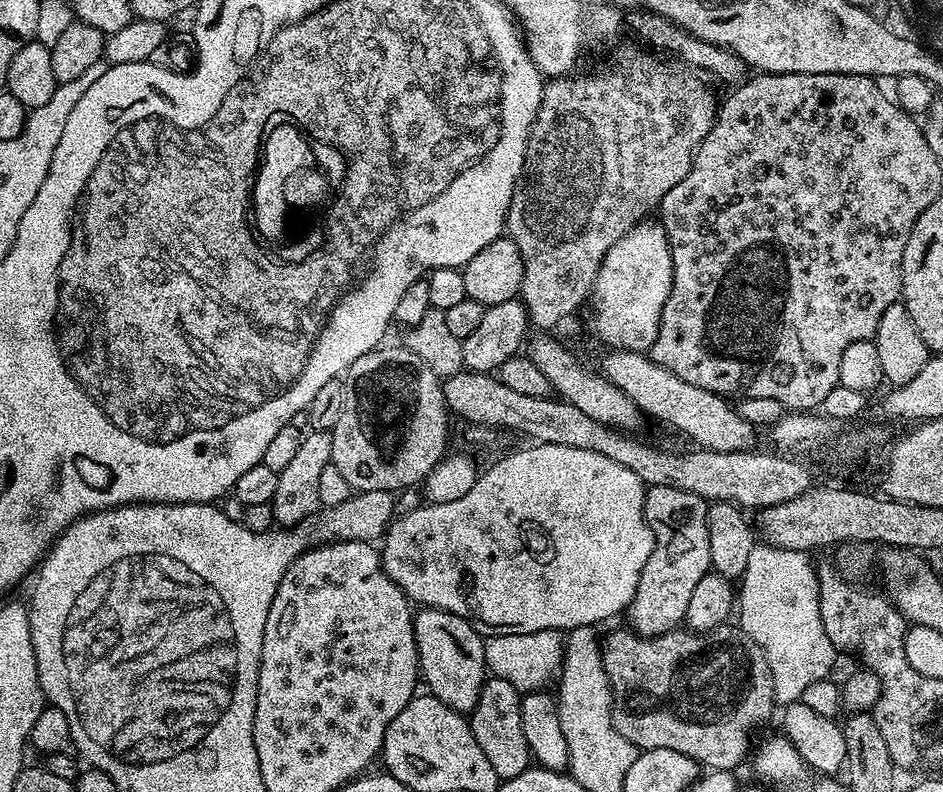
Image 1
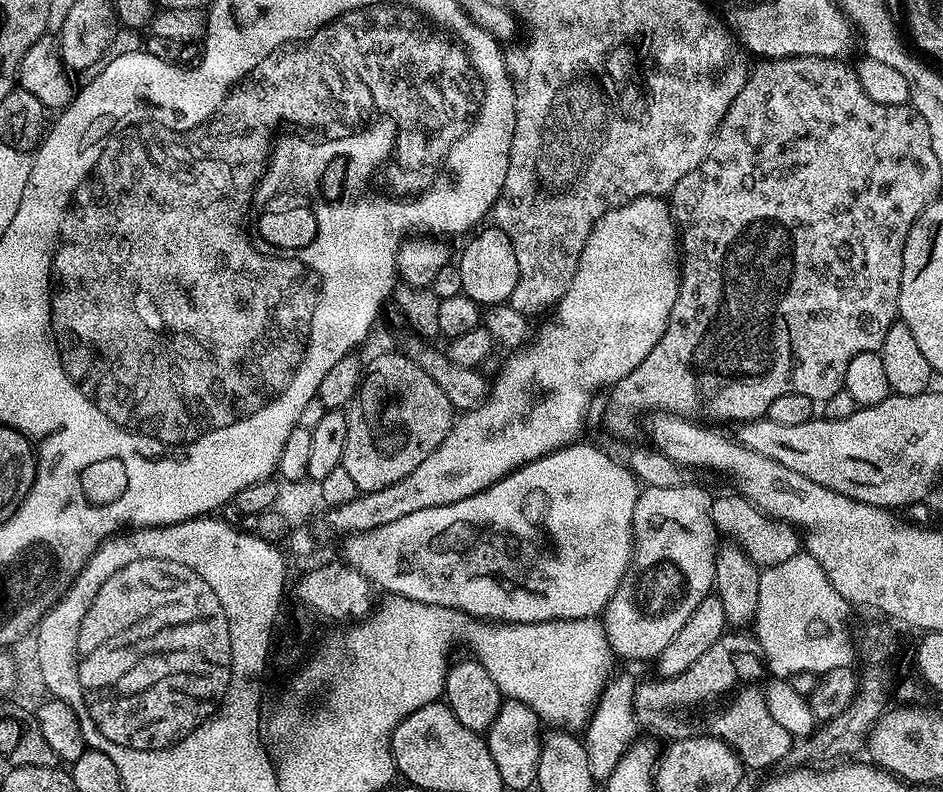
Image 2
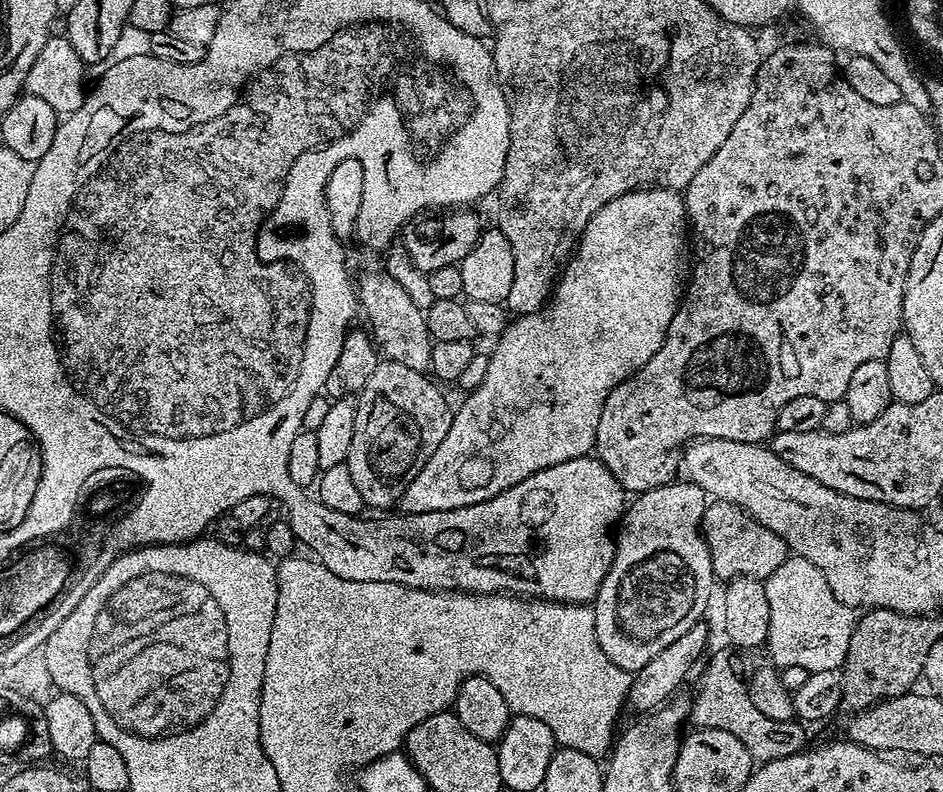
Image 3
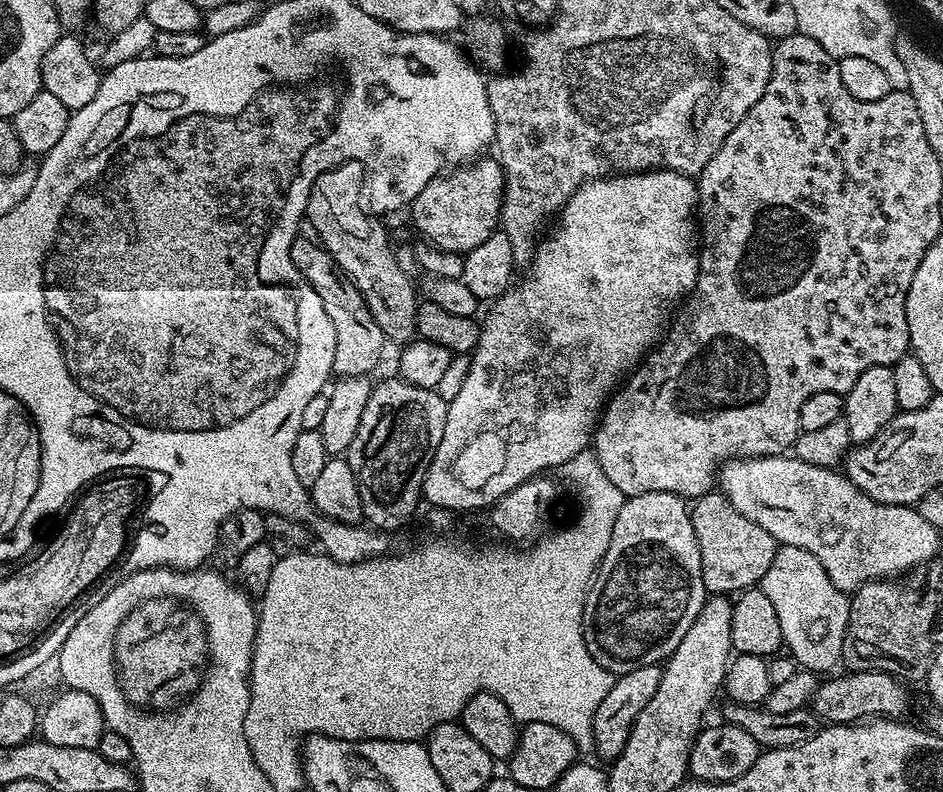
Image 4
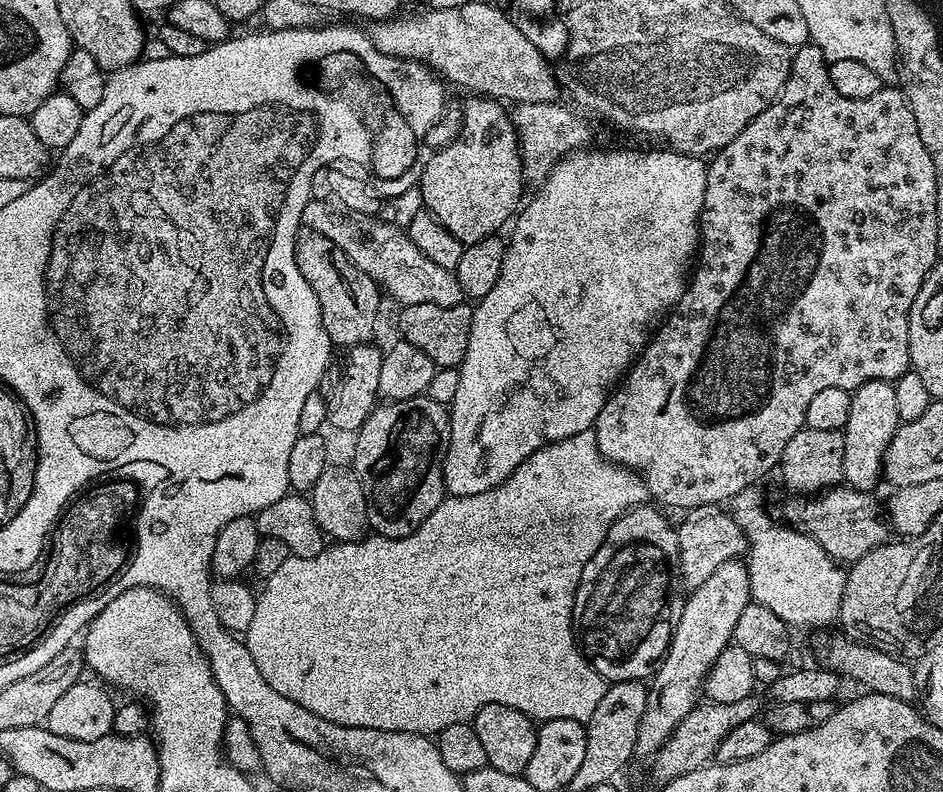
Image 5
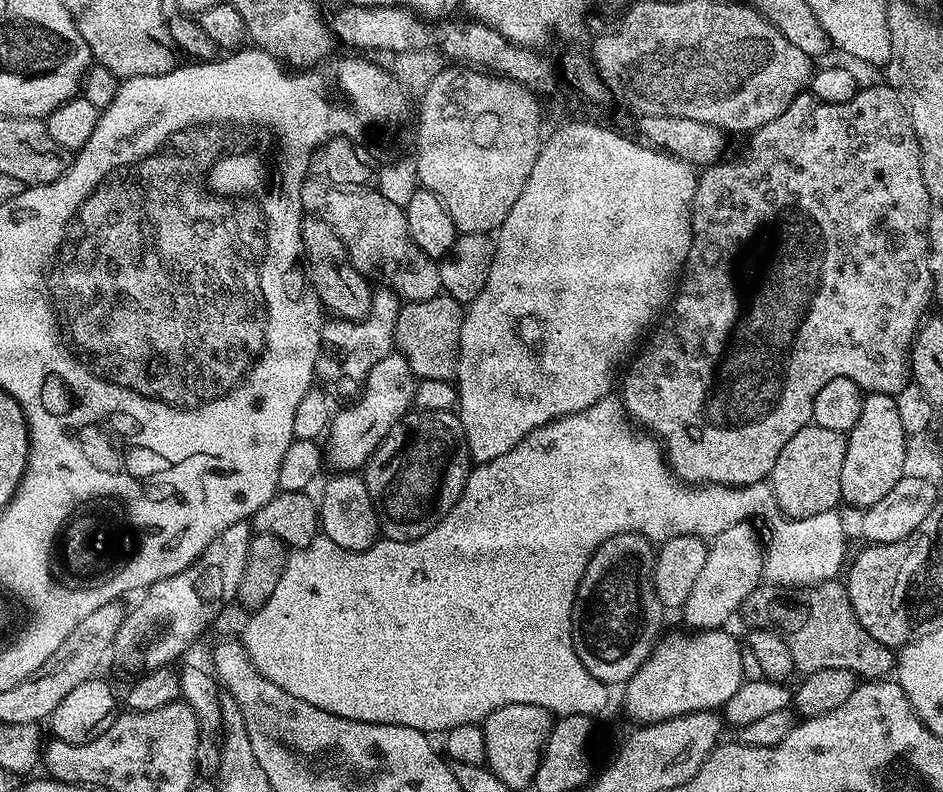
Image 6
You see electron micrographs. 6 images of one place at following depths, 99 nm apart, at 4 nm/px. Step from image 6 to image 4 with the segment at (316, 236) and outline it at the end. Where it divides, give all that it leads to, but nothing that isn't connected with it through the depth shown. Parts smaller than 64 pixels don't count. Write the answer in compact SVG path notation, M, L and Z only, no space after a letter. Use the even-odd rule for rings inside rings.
M304 234L297 235L290 246L290 258L296 269L304 275L306 282L314 286L314 294L322 298L322 306L326 306L326 314L330 314L330 322L334 326L333 373L337 377L368 376L379 366L380 359L384 356L386 338L378 322L374 322L374 314L370 314L358 286L343 272L338 262L334 262L323 243L312 240L307 240Z

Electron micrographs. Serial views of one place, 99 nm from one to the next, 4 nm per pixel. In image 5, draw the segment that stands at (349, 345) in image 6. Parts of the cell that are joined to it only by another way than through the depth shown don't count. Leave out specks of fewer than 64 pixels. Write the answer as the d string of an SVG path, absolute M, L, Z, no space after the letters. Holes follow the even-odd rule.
M375 343L356 344L347 349L344 356L329 367L322 381L322 395L326 402L326 424L330 429L355 434L360 431L364 419L372 413L378 403L380 391L378 378L382 378L384 352L375 348Z

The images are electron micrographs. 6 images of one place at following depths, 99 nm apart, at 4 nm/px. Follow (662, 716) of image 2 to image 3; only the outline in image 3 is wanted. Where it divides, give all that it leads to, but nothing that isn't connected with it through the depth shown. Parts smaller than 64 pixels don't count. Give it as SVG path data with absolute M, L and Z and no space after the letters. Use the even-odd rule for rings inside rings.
M726 649L716 653L707 664L703 665L704 677L700 680L700 693L696 701L690 704L690 720L696 728L717 728L730 730L746 750L750 750L753 761L763 762L786 758L795 752L805 751L809 743L804 733L805 725L791 720L775 720L766 718L748 693L748 676L744 674L744 664L739 653ZM727 650L727 651L726 651ZM707 664L707 665L706 665ZM804 727L804 728L803 728ZM805 743L805 744L804 744Z

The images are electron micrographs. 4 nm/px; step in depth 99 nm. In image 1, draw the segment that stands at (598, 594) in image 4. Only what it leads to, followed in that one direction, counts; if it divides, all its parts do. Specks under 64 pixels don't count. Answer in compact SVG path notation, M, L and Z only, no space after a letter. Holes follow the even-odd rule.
M654 486L644 494L644 521L654 534L656 545L642 566L638 590L626 609L632 631L640 636L658 636L684 624L686 606L694 586L710 571L709 501L674 486Z

